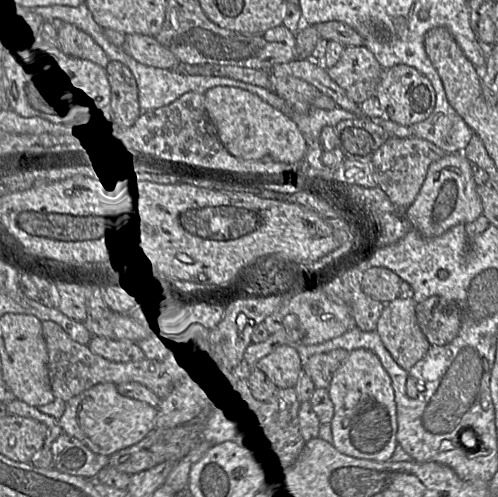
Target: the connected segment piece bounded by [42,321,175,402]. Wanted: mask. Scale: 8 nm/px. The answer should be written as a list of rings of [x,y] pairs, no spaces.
[[[54,321],[42,322],[43,337],[48,353],[48,374],[52,392],[57,399],[65,402],[83,391],[101,383],[137,382],[152,392],[161,400],[174,389],[175,372],[165,359],[143,359],[136,362],[112,362],[91,351],[88,345],[74,341],[69,334]]]

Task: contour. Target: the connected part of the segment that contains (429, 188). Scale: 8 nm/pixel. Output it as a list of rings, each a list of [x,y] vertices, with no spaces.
[[[462,152],[448,153],[433,162],[406,217],[412,227],[425,237],[437,237],[458,224],[467,224],[482,215],[482,204],[472,175],[472,164]]]

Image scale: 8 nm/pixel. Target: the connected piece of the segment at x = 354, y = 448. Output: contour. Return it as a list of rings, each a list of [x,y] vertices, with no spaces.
[[[366,349],[349,352],[327,390],[334,406],[330,422],[332,445],[340,453],[353,458],[389,461],[397,446],[397,414],[391,379],[379,358]]]

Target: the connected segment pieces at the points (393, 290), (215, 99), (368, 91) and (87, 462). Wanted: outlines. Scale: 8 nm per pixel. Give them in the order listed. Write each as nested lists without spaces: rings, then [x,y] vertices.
[[[382,267],[363,268],[362,290],[372,299],[390,303],[399,297],[402,279],[393,271]]]
[[[217,86],[204,93],[204,104],[218,139],[233,156],[245,160],[271,156],[290,164],[305,157],[307,144],[297,124],[257,95],[236,87]]]
[[[347,46],[344,47],[338,62],[326,71],[329,77],[346,91],[347,96],[360,105],[371,96],[375,96],[383,70],[365,46]]]
[[[65,433],[53,442],[51,452],[54,469],[86,479],[95,479],[109,462],[109,456],[93,452],[80,440]]]

